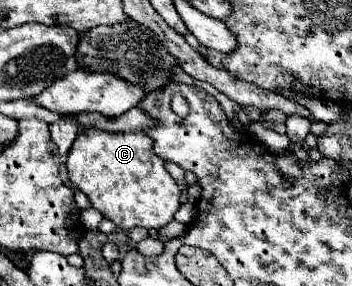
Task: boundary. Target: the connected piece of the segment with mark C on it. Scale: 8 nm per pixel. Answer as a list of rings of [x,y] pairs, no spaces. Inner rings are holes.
[[[91,126],[81,128],[67,154],[67,170],[71,184],[77,186],[83,194],[87,194],[93,208],[97,208],[105,218],[113,220],[121,230],[131,230],[133,226],[141,226],[147,230],[161,228],[173,220],[173,214],[181,206],[181,190],[171,178],[171,174],[165,170],[165,160],[161,160],[153,152],[153,140],[145,132],[105,132]]]

